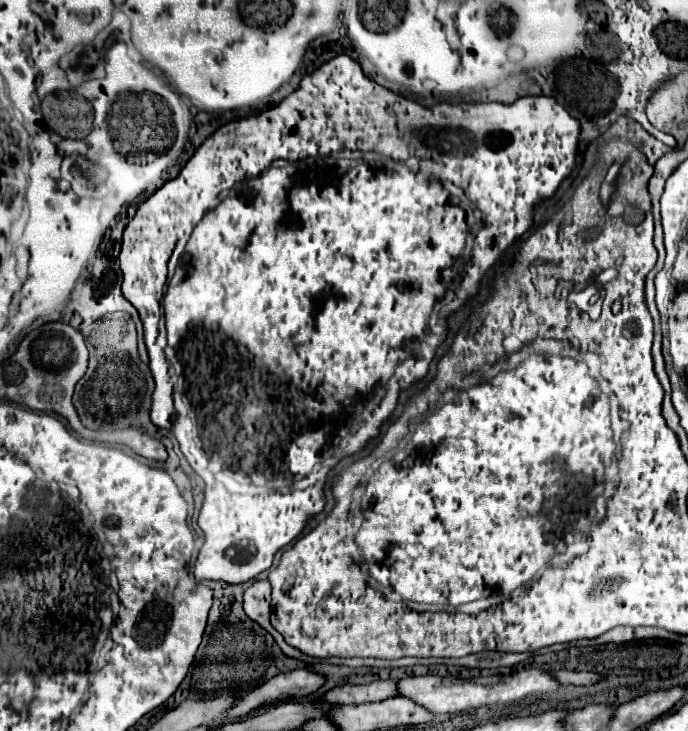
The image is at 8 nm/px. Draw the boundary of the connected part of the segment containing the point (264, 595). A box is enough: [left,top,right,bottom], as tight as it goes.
[244,581,282,641]

